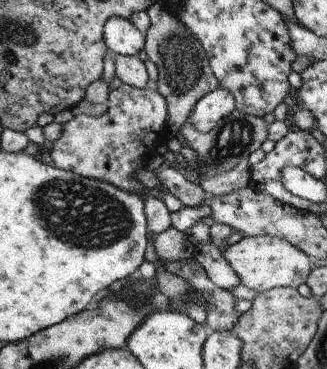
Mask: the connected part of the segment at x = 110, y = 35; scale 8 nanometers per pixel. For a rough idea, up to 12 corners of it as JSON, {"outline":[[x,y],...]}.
{"outline":[[111,16],[103,24],[106,48],[137,55],[144,36],[130,19]]}

